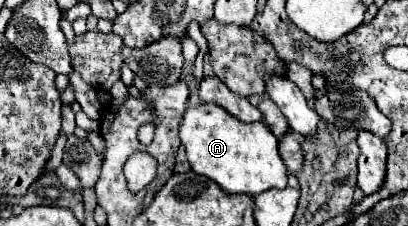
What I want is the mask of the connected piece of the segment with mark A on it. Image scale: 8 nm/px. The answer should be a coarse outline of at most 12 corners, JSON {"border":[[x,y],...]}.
{"border":[[214,102],[184,112],[192,170],[226,192],[288,186],[278,138]]}

